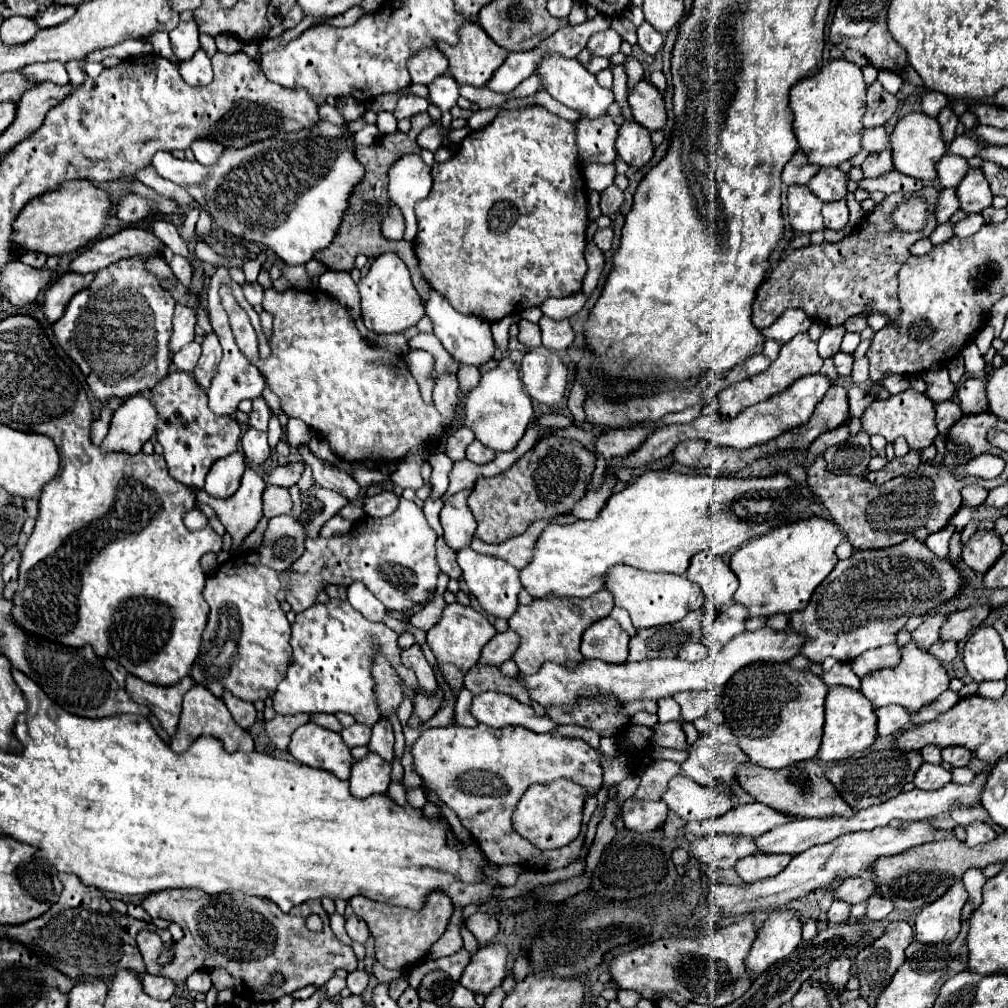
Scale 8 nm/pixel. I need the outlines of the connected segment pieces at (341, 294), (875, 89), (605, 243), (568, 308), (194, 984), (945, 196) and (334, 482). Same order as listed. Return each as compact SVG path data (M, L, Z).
M327 270L319 278L319 286L325 294L329 294L331 298L335 298L343 306L347 306L353 318L361 316L359 290L357 290L357 284L351 280L349 272L331 272L331 270Z
M875 80L867 88L867 112L863 114L863 126L865 128L883 126L893 116L895 110L897 110L897 98L885 92L883 86Z
M599 228L597 234L593 236L593 242L603 250L607 252L611 248L611 242L613 242L613 230L611 228Z
M579 292L579 294L567 296L567 298L547 298L539 308L543 310L545 316L563 320L563 318L571 318L573 314L577 314L585 306L585 300L587 300L585 294Z
M197 971L187 978L186 986L189 990L197 992L197 994L206 995L212 986L212 981L208 972Z
M945 188L941 190L939 194L939 206L937 206L937 222L943 224L943 222L949 222L949 218L961 210L959 208L959 200L957 200L957 192L955 188Z
M301 448L301 456L305 458L305 464L309 464L313 468L313 476L315 476L317 484L349 498L351 502L361 500L361 488L349 474L345 474L339 468L329 468L323 460L317 460L307 448Z

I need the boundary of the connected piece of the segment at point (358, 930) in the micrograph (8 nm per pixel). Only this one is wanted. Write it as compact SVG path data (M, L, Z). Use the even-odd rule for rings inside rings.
M355 914L347 918L345 930L347 930L349 938L351 938L351 940L357 940L357 942L365 942L367 936L369 936L369 928L367 928L367 924L365 924L359 916L355 916Z

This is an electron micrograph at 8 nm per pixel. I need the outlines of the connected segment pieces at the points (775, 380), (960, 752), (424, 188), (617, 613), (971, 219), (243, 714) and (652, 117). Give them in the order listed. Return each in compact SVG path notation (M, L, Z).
M797 334L793 340L789 340L787 344L781 346L779 358L775 362L771 362L771 366L767 368L771 372L761 372L761 374L756 374L751 378L745 378L745 380L731 384L729 388L719 392L719 412L722 418L725 420L733 419L745 408L749 408L757 402L763 402L763 400L779 394L779 392L785 392L795 380L799 380L807 374L819 372L821 364L823 364L823 358L817 352L817 342L813 342L807 334Z
M949 746L943 752L943 762L949 762L951 766L967 766L973 752L969 752L969 748L965 746Z
M417 154L401 156L389 170L389 198L405 216L405 240L413 242L417 234L415 204L431 192L431 168Z
M615 606L611 611L610 616L619 622L620 626L630 634L630 637L633 637L637 633L626 610Z
M969 214L965 220L961 220L961 222L955 224L955 236L967 238L967 236L975 234L983 224L985 224L985 220L983 220L981 214Z
M225 692L223 702L225 702L225 706L229 708L229 712L231 712L233 720L235 720L241 728L245 728L245 730L247 730L249 726L253 726L255 718L257 718L257 712L255 712L255 706L253 706L251 702L239 700L239 698L237 698L237 696L233 696L231 692Z
M641 80L633 86L627 96L633 120L645 126L647 130L661 130L667 122L667 112L661 92L647 80Z

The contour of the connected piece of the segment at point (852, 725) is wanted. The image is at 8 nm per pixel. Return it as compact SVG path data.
M831 686L825 700L825 728L823 742L817 758L823 762L835 762L843 758L851 758L857 752L863 752L873 746L877 738L877 716L875 706L861 696L859 690L847 686Z

